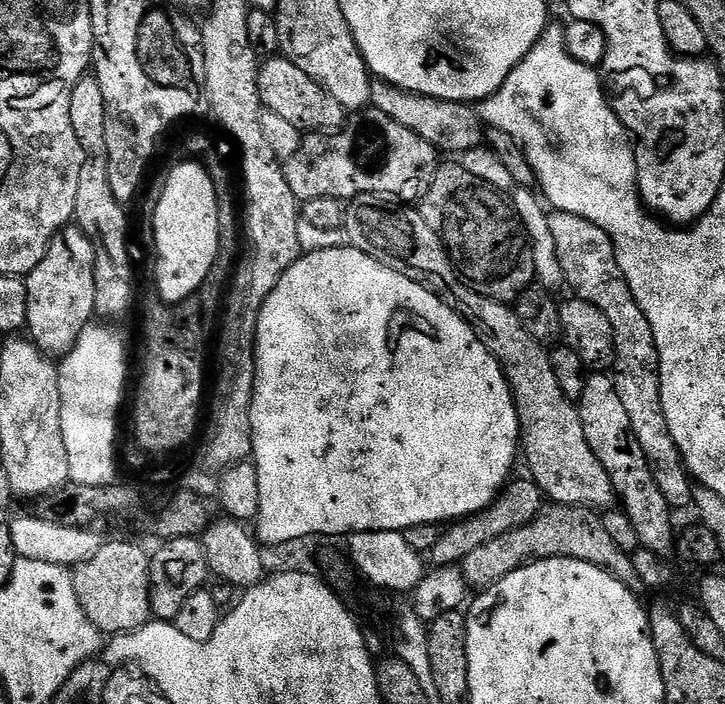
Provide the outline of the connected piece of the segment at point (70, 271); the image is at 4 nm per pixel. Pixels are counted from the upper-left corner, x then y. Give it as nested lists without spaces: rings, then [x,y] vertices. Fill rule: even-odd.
[[[75,226],[62,228],[46,250],[46,258],[26,277],[28,286],[27,335],[49,358],[63,358],[78,342],[82,330],[93,323],[96,312],[94,246]]]

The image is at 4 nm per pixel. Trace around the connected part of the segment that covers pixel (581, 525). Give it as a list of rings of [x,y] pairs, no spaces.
[[[552,504],[540,511],[531,522],[510,530],[498,538],[490,538],[490,542],[478,546],[470,554],[466,554],[462,565],[462,575],[469,589],[483,590],[497,584],[506,574],[518,570],[535,560],[550,558],[574,558],[578,562],[590,562],[590,566],[598,566],[606,574],[613,576],[626,587],[636,590],[641,587],[638,574],[634,574],[631,555],[618,550],[618,545],[610,539],[603,519],[593,509],[575,508],[569,504]]]

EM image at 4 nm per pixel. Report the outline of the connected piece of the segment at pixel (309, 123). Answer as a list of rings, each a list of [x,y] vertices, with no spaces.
[[[276,54],[265,59],[260,66],[260,77],[258,78],[260,87],[260,103],[265,109],[278,118],[286,118],[286,122],[291,122],[302,134],[327,134],[329,132],[339,132],[346,123],[346,113],[344,108],[310,74],[302,74],[294,62],[290,62],[283,55]]]

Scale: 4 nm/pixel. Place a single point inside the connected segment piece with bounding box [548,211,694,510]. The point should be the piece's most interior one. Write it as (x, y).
(588, 260)

